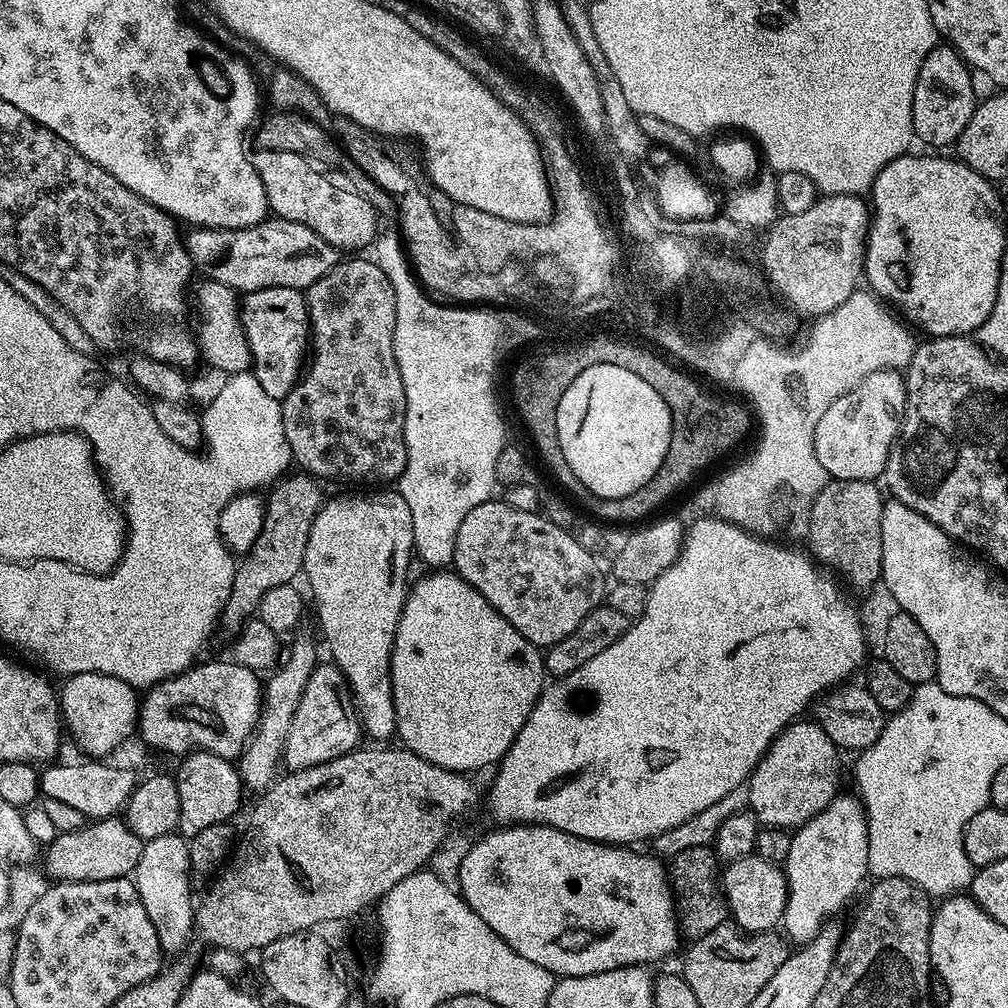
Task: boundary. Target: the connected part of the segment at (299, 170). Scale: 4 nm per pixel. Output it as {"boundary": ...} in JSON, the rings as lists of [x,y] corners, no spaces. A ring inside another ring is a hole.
{"boundary":[[[274,149],[252,152],[250,159],[262,186],[266,190],[269,209],[279,219],[293,220],[304,224],[314,234],[318,234],[327,244],[334,244],[341,249],[367,249],[376,236],[376,217],[374,204],[359,197],[351,187],[339,188],[331,184],[314,165],[307,155],[297,152],[283,152]]]}

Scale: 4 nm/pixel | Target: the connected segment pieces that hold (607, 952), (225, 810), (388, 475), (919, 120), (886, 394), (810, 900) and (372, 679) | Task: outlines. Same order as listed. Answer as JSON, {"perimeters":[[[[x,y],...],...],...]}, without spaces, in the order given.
{"perimeters":[[[[518,824],[515,826],[500,826],[489,836],[484,836],[464,856],[464,869],[460,872],[459,891],[464,901],[472,905],[472,909],[491,926],[500,937],[511,946],[515,952],[522,954],[535,964],[541,964],[544,969],[552,973],[553,977],[593,976],[599,972],[609,972],[619,968],[651,965],[651,960],[660,960],[668,956],[676,948],[676,943],[682,940],[678,931],[678,913],[676,902],[672,894],[669,873],[663,859],[655,855],[647,856],[644,852],[635,852],[632,846],[617,846],[605,844],[599,840],[584,840],[581,836],[571,836],[557,828],[550,828],[546,824]]],[[[203,750],[189,751],[181,760],[184,761],[181,762],[180,774],[178,773],[181,802],[179,831],[191,838],[212,823],[231,821],[231,816],[240,808],[240,792],[242,793],[237,765]]],[[[371,259],[348,260],[345,264],[343,261],[306,289],[306,303],[310,344],[313,349],[316,347],[316,357],[311,357],[296,387],[282,402],[284,433],[293,461],[313,477],[399,481],[408,464],[404,441],[406,394],[394,354],[396,299],[390,278]]],[[[937,46],[930,50],[930,54],[926,54],[918,70],[912,99],[912,131],[917,141],[933,144],[936,147],[933,149],[940,150],[943,144],[952,146],[960,139],[978,103],[978,95],[972,89],[971,75],[973,73],[969,65],[951,46]]],[[[884,368],[861,378],[858,386],[838,397],[818,420],[810,449],[811,455],[816,455],[815,463],[832,480],[875,481],[883,477],[886,462],[900,435],[907,399],[904,376],[899,371]]],[[[836,795],[819,814],[795,829],[790,854],[782,865],[788,877],[788,902],[782,929],[793,945],[809,944],[818,930],[859,890],[864,876],[869,875],[868,818],[863,803],[852,796]]],[[[399,491],[380,492],[377,496],[340,496],[337,500],[321,503],[304,551],[303,579],[308,579],[312,596],[316,599],[316,616],[328,639],[331,659],[343,670],[354,697],[363,727],[372,736],[384,740],[396,732],[396,707],[392,697],[392,644],[400,611],[404,608],[408,563],[414,560],[414,530],[410,506]]]]}

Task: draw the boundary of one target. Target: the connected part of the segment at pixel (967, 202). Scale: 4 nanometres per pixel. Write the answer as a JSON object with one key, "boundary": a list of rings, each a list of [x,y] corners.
{"boundary":[[[905,154],[897,158],[894,162],[890,162],[887,166],[881,170],[876,175],[876,181],[872,183],[870,189],[870,195],[872,195],[871,207],[874,209],[876,207],[876,212],[880,216],[912,216],[912,224],[904,225],[900,224],[896,229],[891,232],[888,228],[883,228],[882,225],[873,223],[871,225],[870,231],[866,236],[866,268],[867,271],[876,272],[872,276],[872,285],[870,285],[871,291],[875,293],[877,297],[885,298],[884,296],[889,296],[914,323],[920,328],[925,328],[928,331],[927,335],[929,337],[935,338],[937,336],[962,336],[965,334],[975,333],[976,329],[981,328],[984,323],[988,320],[988,315],[994,310],[994,302],[996,301],[996,295],[998,294],[998,282],[1000,281],[1000,263],[1002,258],[1006,255],[1006,248],[1004,248],[1004,228],[1000,225],[1000,211],[1002,211],[1002,205],[1000,203],[1000,197],[998,195],[997,189],[994,187],[993,181],[987,180],[984,176],[977,174],[974,169],[968,167],[967,164],[961,162],[959,159],[953,158],[953,160],[943,160],[940,154],[932,154],[936,156],[912,156],[913,154]]]}

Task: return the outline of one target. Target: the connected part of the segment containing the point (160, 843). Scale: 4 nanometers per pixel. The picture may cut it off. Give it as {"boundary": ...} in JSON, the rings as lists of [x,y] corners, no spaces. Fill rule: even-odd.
{"boundary":[[[168,833],[149,839],[141,849],[140,860],[134,873],[134,882],[143,898],[143,904],[156,926],[161,947],[168,948],[171,938],[181,928],[184,937],[193,937],[195,931],[195,903],[190,888],[189,843],[177,833]]]}

